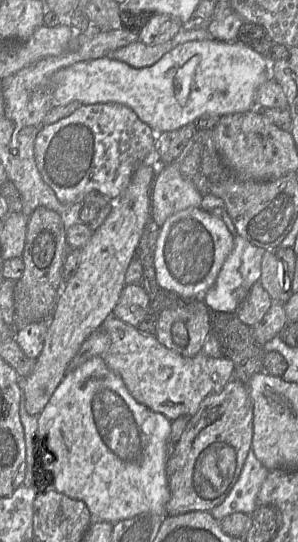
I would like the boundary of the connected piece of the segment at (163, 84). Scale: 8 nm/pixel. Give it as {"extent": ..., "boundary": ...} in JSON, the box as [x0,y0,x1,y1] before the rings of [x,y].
{"extent":[52,41,273,133],"boundary":[[[188,41],[177,45],[149,67],[134,68],[124,62],[104,56],[63,68],[53,76],[52,98],[53,106],[67,105],[71,102],[79,102],[82,105],[122,104],[130,108],[153,131],[162,133],[192,124],[204,114],[221,117],[256,109],[256,91],[267,80],[273,80],[272,65],[270,66],[268,60],[256,52],[251,44],[239,41]]]}

